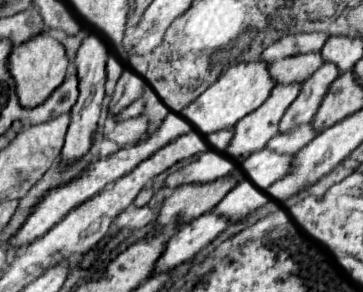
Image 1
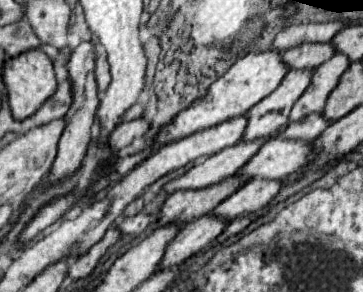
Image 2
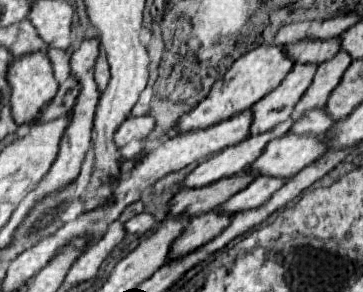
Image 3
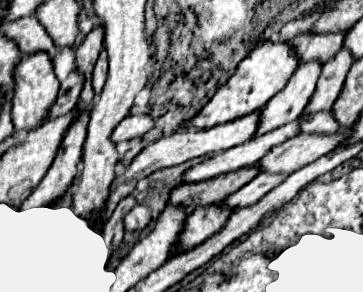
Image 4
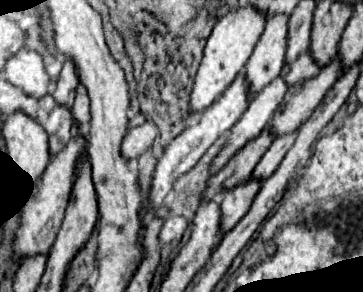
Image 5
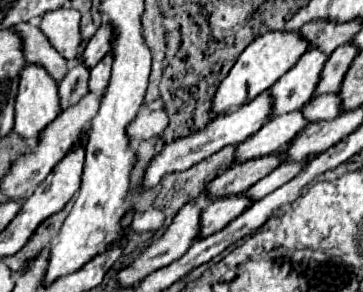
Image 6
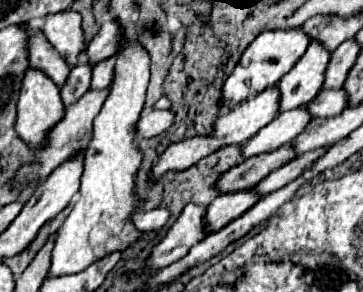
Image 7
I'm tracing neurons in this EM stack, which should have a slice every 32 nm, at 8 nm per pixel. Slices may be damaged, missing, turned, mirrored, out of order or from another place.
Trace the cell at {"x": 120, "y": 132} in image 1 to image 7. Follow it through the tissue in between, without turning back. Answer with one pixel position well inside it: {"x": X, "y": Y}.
{"x": 154, "y": 124}

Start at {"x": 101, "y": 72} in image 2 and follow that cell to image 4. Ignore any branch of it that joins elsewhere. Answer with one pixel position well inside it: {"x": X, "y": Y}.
{"x": 100, "y": 75}

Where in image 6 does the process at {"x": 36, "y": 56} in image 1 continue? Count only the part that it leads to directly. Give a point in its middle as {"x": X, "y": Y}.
{"x": 38, "y": 99}

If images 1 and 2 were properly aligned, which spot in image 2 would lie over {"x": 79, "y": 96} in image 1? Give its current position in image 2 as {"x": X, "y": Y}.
{"x": 71, "y": 104}

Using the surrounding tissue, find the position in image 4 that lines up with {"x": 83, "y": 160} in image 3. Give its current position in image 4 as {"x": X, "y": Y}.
{"x": 78, "y": 160}

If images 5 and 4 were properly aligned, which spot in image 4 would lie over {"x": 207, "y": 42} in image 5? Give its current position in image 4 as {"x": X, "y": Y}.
{"x": 242, "y": 60}

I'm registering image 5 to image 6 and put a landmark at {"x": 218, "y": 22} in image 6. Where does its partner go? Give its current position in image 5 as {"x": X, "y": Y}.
{"x": 175, "y": 17}

